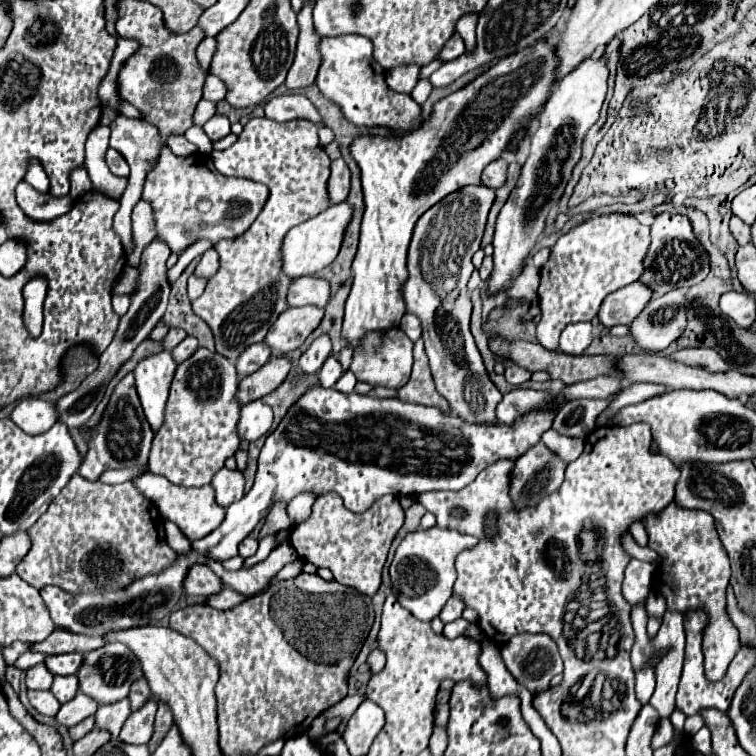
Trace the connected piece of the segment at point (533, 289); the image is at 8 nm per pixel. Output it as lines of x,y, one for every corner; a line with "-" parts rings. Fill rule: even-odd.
527,261
527,269
523,275
515,279
511,289
507,289
505,295
509,297
523,297
525,301
533,301
537,297
537,287
539,287
539,269
533,265
533,261

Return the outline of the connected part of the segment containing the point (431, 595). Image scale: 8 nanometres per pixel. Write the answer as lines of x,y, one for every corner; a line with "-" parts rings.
431,527
425,531
419,529
409,533
399,543
395,551
395,559
389,567
393,595
397,597
399,605
409,609
421,621
431,621
433,617
437,617
443,605
447,603
447,599
451,597
453,583
457,579
455,573
457,555
475,545
477,545
475,537
451,529
441,529
441,527

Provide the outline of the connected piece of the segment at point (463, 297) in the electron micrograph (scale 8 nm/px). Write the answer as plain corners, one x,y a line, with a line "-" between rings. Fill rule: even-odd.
467,185
427,209
419,217
409,243
409,277
401,289
407,311
421,319
435,389
449,401
451,411
467,423
497,423
495,405
501,401
501,393
491,383
469,331
471,299
467,293
467,281
475,269
471,259
479,249
493,201
493,189

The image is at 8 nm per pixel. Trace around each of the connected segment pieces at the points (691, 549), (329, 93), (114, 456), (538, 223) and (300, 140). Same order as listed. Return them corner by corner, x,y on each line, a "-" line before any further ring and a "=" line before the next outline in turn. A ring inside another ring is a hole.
671,501
659,513
649,513
643,523
649,535
647,547
651,547
661,559
655,575
655,591
665,597
669,611
679,611
685,615
687,611
703,609
707,613
707,623
703,629
705,677
707,681
721,681
729,663
741,649
741,641
739,631
727,613
725,589
731,569
729,557
715,529
715,519
707,511
685,509
=
337,35
337,37
321,37
321,67
317,73
319,91
331,99
341,113
355,125
377,127
385,125
397,131
411,129
411,121
419,119
421,107
411,99
411,95
397,93
387,87
385,71
373,59
373,45
367,37
361,35
=
127,373
117,387
111,393
111,399
101,415
101,421
93,427
79,427
79,433
87,439
87,453
81,461
79,475
87,477
91,481
97,481
97,477
105,469
127,469
127,467
145,467
147,465
147,453
151,449
153,441
153,429
141,409
137,389
135,389
135,379
133,373
=
605,53
595,57
591,55
559,81
557,89
545,103
539,115
539,127
531,137
531,153
521,169
515,189
511,191
507,203
503,205
497,217
493,237
495,269
487,279
487,295
497,295
505,291
507,283
515,279
515,271
517,275
523,271
525,259
535,249
551,209
561,199
567,181
571,179
571,171
581,159
583,137
589,131
589,127
599,119
599,111
607,95
607,79
609,69
=
253,117
243,133
239,135
237,143
231,145
225,151
213,151
211,153
213,163
219,173
223,175
233,175
233,177
245,177
253,179
259,183
265,183
269,187
269,199
259,217
253,221
253,225
237,239
227,239
219,241
215,245
219,253
219,273
207,283
205,293
193,301
193,311
211,327
215,335
215,347
217,353
227,357
231,363
239,357
239,353
253,345
263,341
265,333
273,325
273,321
279,317
279,313
287,307
285,297
287,297
287,285
291,283
289,277
283,277
279,273
279,241
293,229
295,225
319,215
329,207
329,197
327,197
327,179
329,179
329,157
323,151
319,137
317,137
317,125
307,119
293,119
287,123
279,123
267,117

